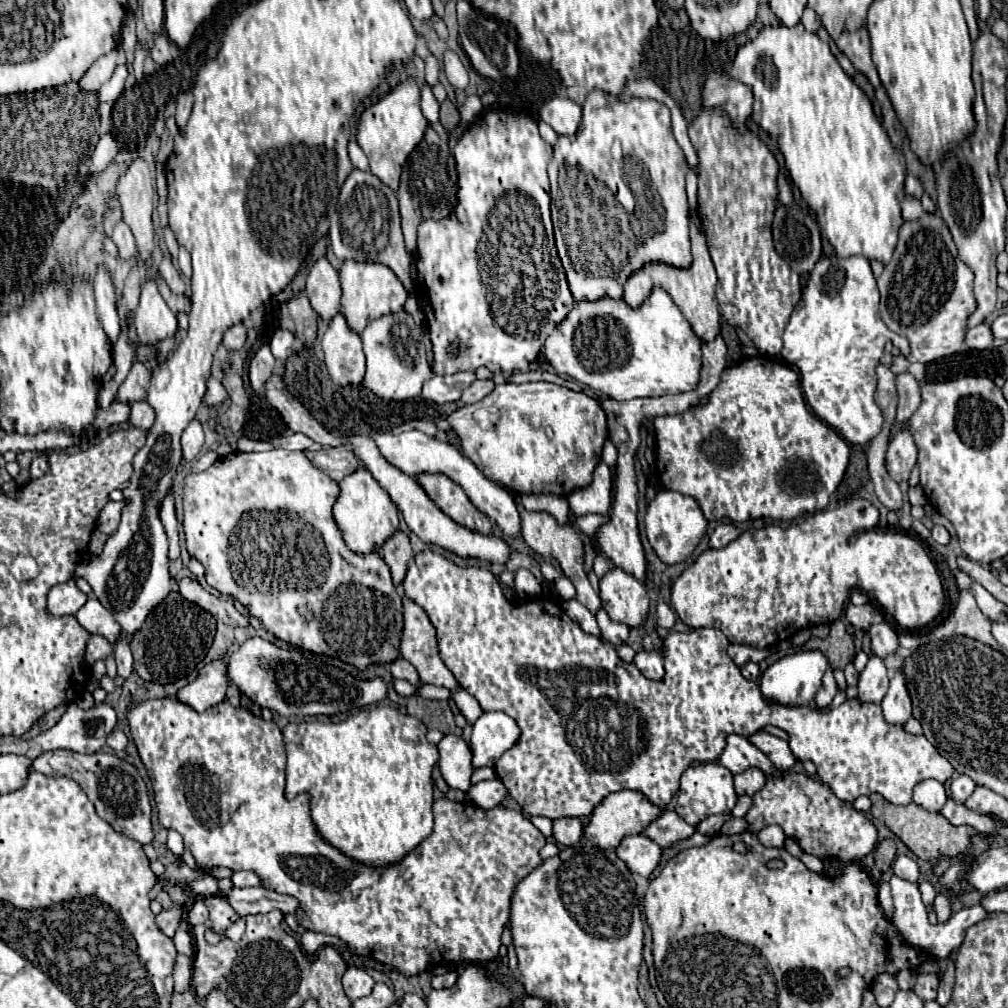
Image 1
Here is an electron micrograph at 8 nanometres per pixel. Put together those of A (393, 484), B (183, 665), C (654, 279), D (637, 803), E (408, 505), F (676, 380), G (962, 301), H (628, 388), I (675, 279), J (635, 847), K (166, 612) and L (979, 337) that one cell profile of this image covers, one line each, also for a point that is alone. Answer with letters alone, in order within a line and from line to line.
A E
B K
C I
D
F H
G
J
L

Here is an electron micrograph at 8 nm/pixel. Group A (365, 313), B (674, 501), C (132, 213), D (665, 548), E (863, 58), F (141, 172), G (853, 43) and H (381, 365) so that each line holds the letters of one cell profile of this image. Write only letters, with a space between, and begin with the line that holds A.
A
B D
C F
E G
H

